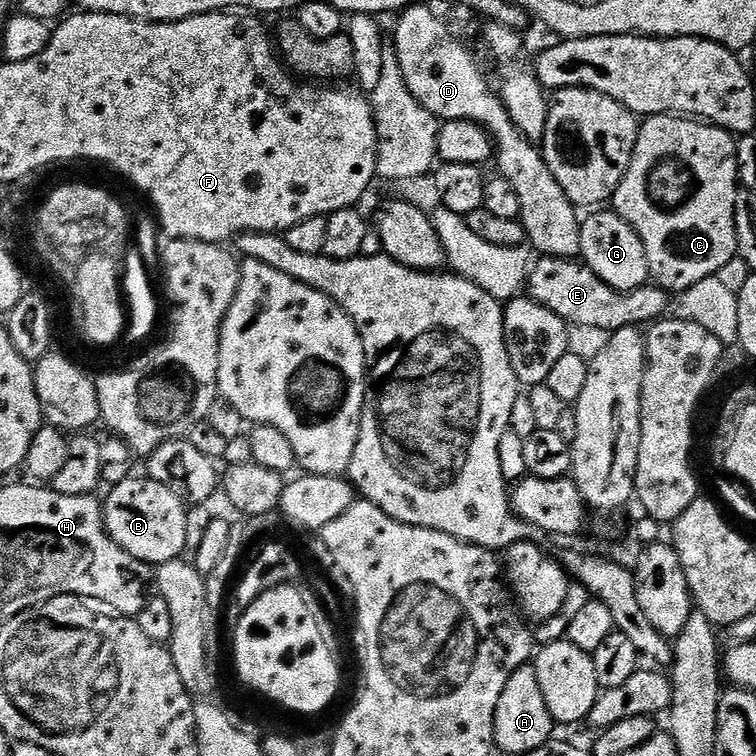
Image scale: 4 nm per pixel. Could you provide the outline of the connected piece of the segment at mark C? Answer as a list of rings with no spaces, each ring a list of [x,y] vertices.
[[[655,115],[647,117],[640,125],[638,142],[628,167],[628,173],[616,187],[616,194],[610,204],[617,214],[640,235],[642,246],[646,250],[648,271],[651,279],[669,294],[679,294],[693,288],[698,282],[711,280],[733,259],[737,259],[736,251],[736,197],[738,195],[738,177],[736,175],[736,142],[737,137],[718,125],[697,118],[685,118],[683,115]]]

